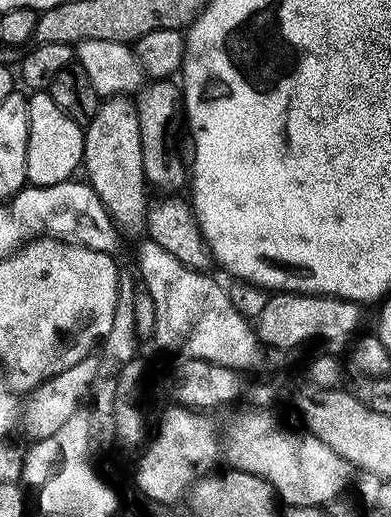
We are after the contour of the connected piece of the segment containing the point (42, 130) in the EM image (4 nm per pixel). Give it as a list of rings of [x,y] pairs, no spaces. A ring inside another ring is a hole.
[[[46,91],[34,92],[27,100],[27,107],[27,183],[33,187],[44,187],[68,182],[83,162],[84,128],[62,112]]]

